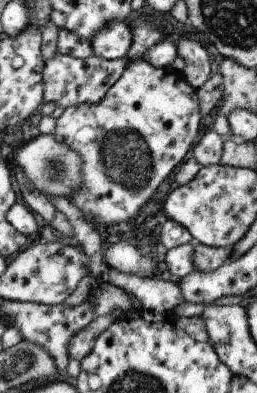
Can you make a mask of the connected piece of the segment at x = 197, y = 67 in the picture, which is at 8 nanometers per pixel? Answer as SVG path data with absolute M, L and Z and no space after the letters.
M187 36L181 37L175 45L177 54L184 60L185 68L182 70L183 78L187 84L198 89L210 78L211 64L205 49L195 40Z

